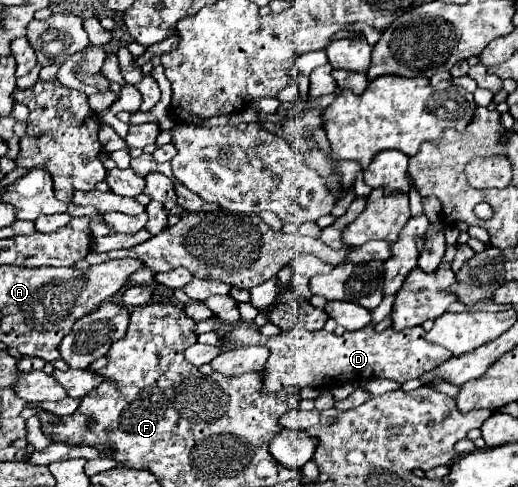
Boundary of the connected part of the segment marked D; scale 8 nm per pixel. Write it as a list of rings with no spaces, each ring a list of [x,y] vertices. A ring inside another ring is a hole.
[[[248,322],[228,324],[224,332],[226,346],[242,348],[242,346],[266,346],[270,348],[270,358],[264,368],[264,392],[278,392],[288,386],[312,386],[312,388],[332,388],[336,384],[344,384],[350,380],[374,380],[388,378],[400,384],[420,378],[422,374],[438,368],[452,354],[438,346],[426,342],[426,330],[422,326],[406,328],[396,332],[392,328],[384,332],[376,332],[372,324],[366,324],[360,330],[344,332],[336,336],[326,330],[290,330],[280,336],[264,336],[260,330],[250,326]]]

